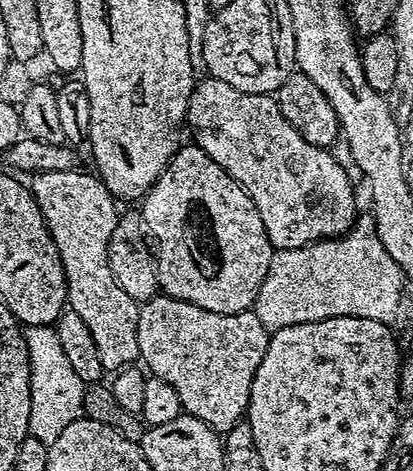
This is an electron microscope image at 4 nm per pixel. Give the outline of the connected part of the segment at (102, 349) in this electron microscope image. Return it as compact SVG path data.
M46 172L31 179L30 189L38 208L48 224L68 289L67 305L90 328L98 360L105 371L115 372L133 365L139 359L138 316L140 306L114 280L108 263L110 232L114 232L118 217L117 199L105 189L95 173Z

